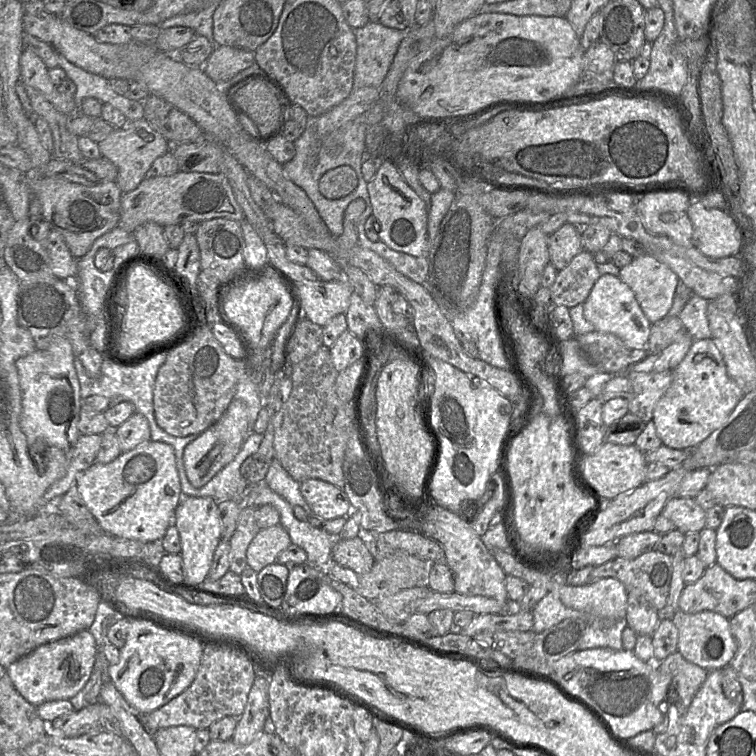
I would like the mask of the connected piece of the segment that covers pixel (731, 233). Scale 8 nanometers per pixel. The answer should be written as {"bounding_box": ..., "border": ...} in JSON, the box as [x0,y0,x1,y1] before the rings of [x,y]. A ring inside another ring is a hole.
{"bounding_box":[687,198,745,258],"border":[[[692,198],[687,213],[693,226],[693,247],[712,258],[737,256],[745,236],[727,209],[707,208]]]}

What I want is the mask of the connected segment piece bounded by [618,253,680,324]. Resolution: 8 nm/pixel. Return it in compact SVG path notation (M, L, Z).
M646 253L633 258L618 277L632 289L652 324L668 315L680 280L668 266Z

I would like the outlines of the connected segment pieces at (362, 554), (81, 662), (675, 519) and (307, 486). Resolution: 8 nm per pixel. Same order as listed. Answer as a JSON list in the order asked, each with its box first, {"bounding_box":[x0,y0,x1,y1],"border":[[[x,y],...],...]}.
[{"bounding_box":[331,537,375,575],"border":[[[359,537],[340,538],[332,546],[331,555],[335,562],[353,570],[358,575],[369,572],[375,563],[373,555]]]},{"bounding_box":[6,629,96,707],"border":[[[87,629],[71,635],[69,638],[60,638],[40,645],[29,654],[11,663],[6,672],[15,689],[35,707],[51,700],[69,700],[76,695],[91,676],[95,663],[96,642],[92,633]]]},{"bounding_box":[661,497,706,534],"border":[[[674,497],[665,505],[661,515],[684,534],[700,533],[706,527],[706,510],[694,498]]]},{"bounding_box":[300,479,352,519],"border":[[[320,479],[300,483],[300,491],[313,515],[333,519],[350,515],[352,506],[344,489]]]}]

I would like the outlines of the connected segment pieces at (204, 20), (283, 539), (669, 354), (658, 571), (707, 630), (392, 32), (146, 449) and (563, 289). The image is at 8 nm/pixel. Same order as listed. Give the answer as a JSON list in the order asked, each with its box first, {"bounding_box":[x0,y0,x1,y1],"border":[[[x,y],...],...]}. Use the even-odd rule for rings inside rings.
[{"bounding_box":[160,3,218,47],"border":[[[214,3],[205,9],[185,12],[166,19],[160,24],[162,29],[171,27],[188,27],[195,31],[196,34],[205,37],[215,47],[213,38],[213,13],[218,3]]]},{"bounding_box":[246,523,291,572],"border":[[[279,523],[260,529],[248,546],[246,558],[249,567],[260,572],[264,567],[277,561],[280,552],[290,545],[291,539]]]},{"bounding_box":[631,332,693,372],"border":[[[687,332],[683,338],[676,340],[659,354],[649,354],[645,359],[631,365],[634,372],[667,372],[672,371],[688,353],[693,339]]]},{"bounding_box":[589,550,673,611],"border":[[[656,550],[642,554],[635,559],[616,557],[602,565],[594,566],[589,575],[589,582],[602,578],[615,578],[629,591],[641,591],[652,606],[658,611],[667,603],[673,575],[673,556]]]},{"bounding_box":[671,609,737,671],"border":[[[678,609],[671,619],[678,630],[677,652],[687,661],[707,671],[724,668],[732,660],[737,650],[729,619],[715,612],[687,614]]]},{"bounding_box":[354,21,410,88],"border":[[[372,21],[354,28],[357,44],[354,88],[381,85],[410,29],[398,30]]]},{"bounding_box":[75,440,184,542],"border":[[[152,440],[122,452],[108,464],[94,462],[78,474],[75,486],[104,532],[139,542],[160,542],[184,497],[173,447]]]},{"bounding_box":[550,251,601,307],"border":[[[582,251],[567,267],[558,272],[550,287],[552,302],[556,306],[575,307],[589,296],[596,281],[601,277],[593,254]]]}]

